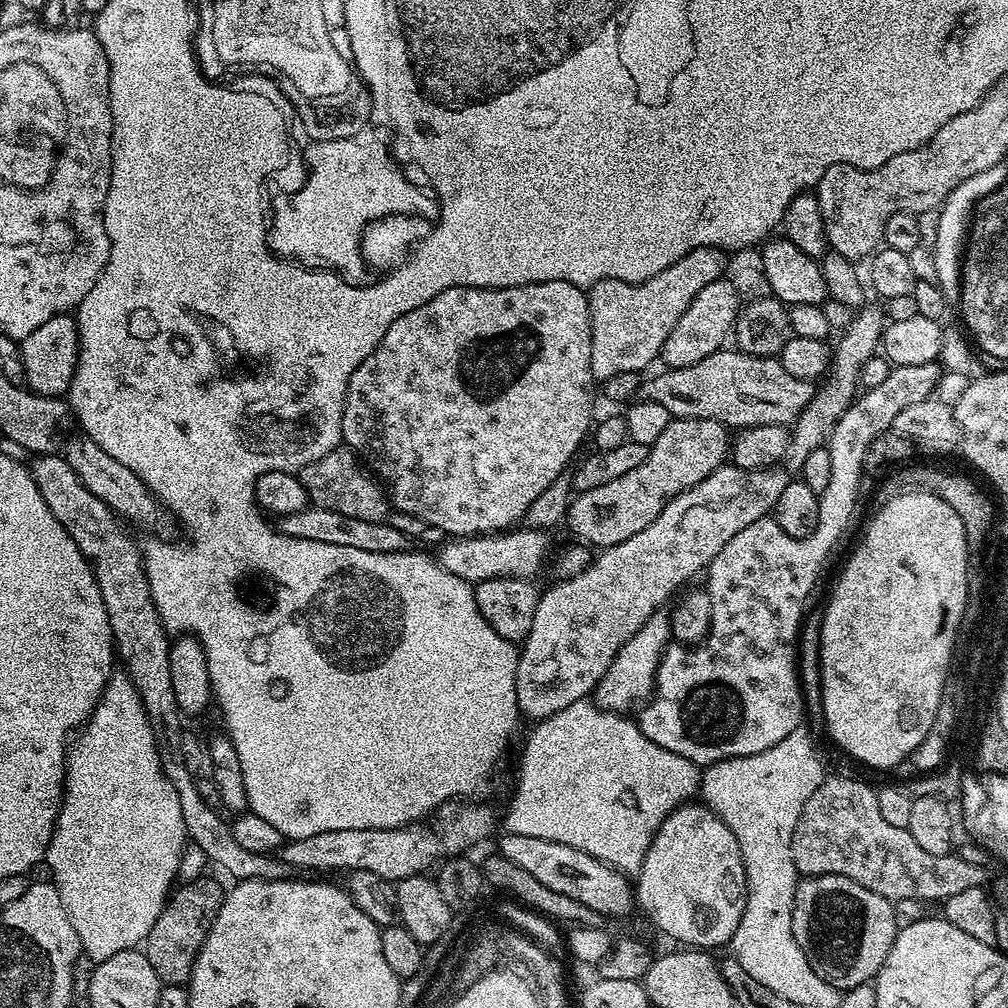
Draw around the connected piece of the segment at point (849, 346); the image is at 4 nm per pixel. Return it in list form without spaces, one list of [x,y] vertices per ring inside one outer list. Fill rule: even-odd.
[[[861,307],[853,315],[852,324],[839,337],[841,338],[840,345],[838,343],[835,345],[834,359],[826,379],[819,385],[812,401],[791,425],[786,464],[789,464],[792,470],[799,470],[802,462],[806,462],[806,454],[810,454],[810,450],[821,447],[827,441],[828,434],[838,422],[840,415],[852,405],[852,401],[858,395],[862,366],[871,356],[877,355],[878,349],[881,347],[886,316],[881,309],[879,312],[876,308],[868,307]]]

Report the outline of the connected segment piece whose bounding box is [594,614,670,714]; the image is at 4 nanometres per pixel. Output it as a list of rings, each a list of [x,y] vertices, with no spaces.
[[[655,614],[618,650],[614,662],[603,678],[596,683],[594,702],[605,712],[631,713],[631,708],[643,705],[651,697],[656,686],[656,671],[664,656],[664,649],[670,643],[670,620],[667,615]]]

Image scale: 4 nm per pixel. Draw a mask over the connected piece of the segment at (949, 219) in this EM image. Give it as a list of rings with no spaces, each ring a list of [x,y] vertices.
[[[995,164],[989,170],[982,170],[965,182],[956,186],[940,206],[940,221],[936,231],[934,250],[935,269],[939,289],[950,306],[957,305],[961,296],[961,270],[963,265],[963,252],[967,245],[968,229],[971,227],[972,217],[975,215],[976,205],[989,194],[1000,187],[1002,177],[1001,165]]]

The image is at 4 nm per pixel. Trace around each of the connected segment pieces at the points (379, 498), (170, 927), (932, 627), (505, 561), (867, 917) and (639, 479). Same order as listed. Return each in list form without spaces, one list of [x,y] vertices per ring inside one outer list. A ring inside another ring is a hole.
[[[337,448],[299,469],[298,475],[306,486],[309,501],[317,508],[346,514],[346,518],[360,518],[362,522],[384,522],[389,519],[390,500],[381,481],[351,450]]]
[[[200,880],[197,884],[184,884],[168,898],[159,918],[144,941],[144,953],[163,985],[185,985],[192,976],[193,964],[204,945],[206,934],[213,924],[223,900],[212,884]]]
[[[914,492],[905,494],[902,497],[894,497],[885,499],[877,510],[876,517],[868,524],[868,529],[864,532],[864,541],[857,546],[852,552],[852,557],[844,564],[844,569],[840,572],[840,577],[836,580],[836,585],[832,588],[832,597],[828,600],[828,605],[824,608],[824,621],[820,624],[820,704],[824,707],[824,724],[828,727],[828,732],[832,735],[832,740],[845,752],[848,756],[853,756],[860,764],[865,764],[868,768],[892,768],[895,764],[900,764],[911,757],[914,746],[918,746],[918,742],[922,742],[922,738],[926,738],[926,734],[931,727],[934,726],[935,715],[938,714],[940,699],[943,692],[944,667],[948,663],[948,649],[952,645],[953,629],[956,628],[956,622],[961,617],[961,607],[967,605],[968,594],[968,543],[966,542],[966,534],[962,530],[962,518],[958,518],[958,514],[954,514],[954,510],[950,510],[950,506],[946,506],[946,502],[942,502],[942,498],[938,498],[932,492]]]
[[[524,526],[501,534],[454,538],[441,550],[438,563],[446,570],[450,570],[450,574],[468,581],[473,586],[499,576],[536,578],[540,567],[544,564],[544,559],[548,556],[548,536],[547,531]]]
[[[845,876],[803,877],[796,885],[792,925],[814,974],[841,990],[875,981],[898,931],[893,901]]]
[[[702,418],[673,419],[662,438],[651,444],[646,462],[638,470],[629,470],[622,478],[614,478],[614,482],[606,482],[595,490],[573,495],[566,525],[577,541],[593,549],[618,546],[618,542],[626,542],[626,538],[646,530],[675,496],[698,486],[715,468],[724,467],[729,456],[730,432],[723,423]]]

